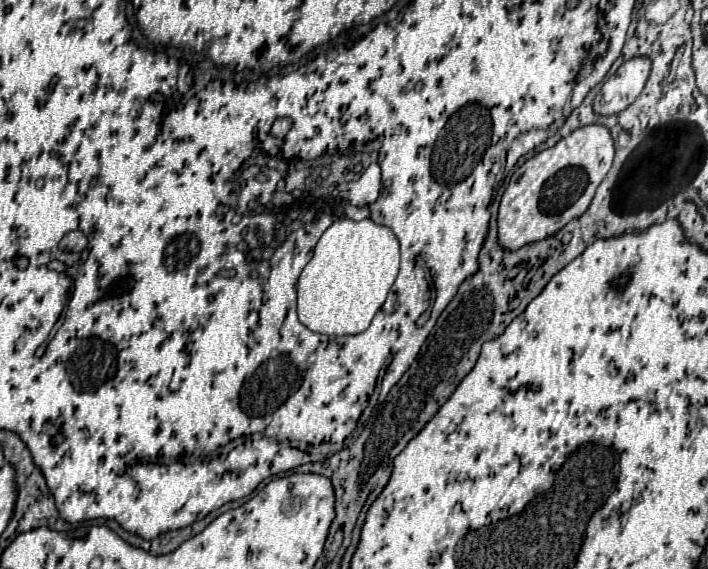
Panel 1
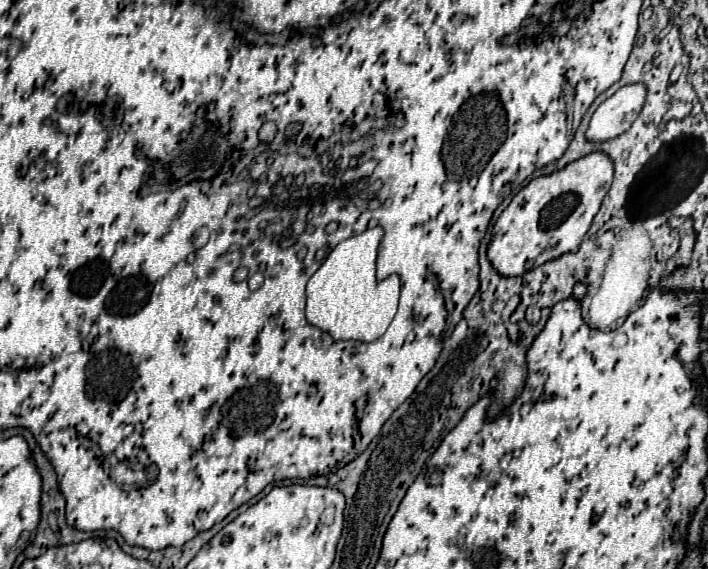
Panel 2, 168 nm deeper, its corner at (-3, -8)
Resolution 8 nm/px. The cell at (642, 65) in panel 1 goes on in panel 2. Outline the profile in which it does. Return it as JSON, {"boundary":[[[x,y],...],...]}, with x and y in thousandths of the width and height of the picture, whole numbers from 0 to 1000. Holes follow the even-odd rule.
{"boundary":[[[907,146],[881,149],[839,195],[833,223],[828,230],[828,244],[839,251],[853,251],[879,237],[904,202],[910,178],[912,160]]]}

